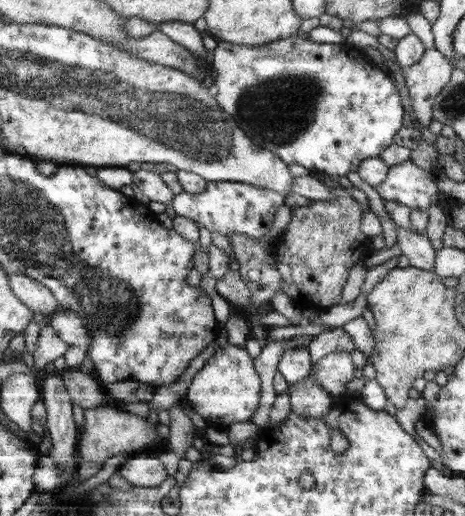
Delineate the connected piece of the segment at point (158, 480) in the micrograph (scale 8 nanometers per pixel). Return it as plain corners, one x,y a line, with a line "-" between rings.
139,452
129,454
116,473
138,487
158,487
169,476
158,457

